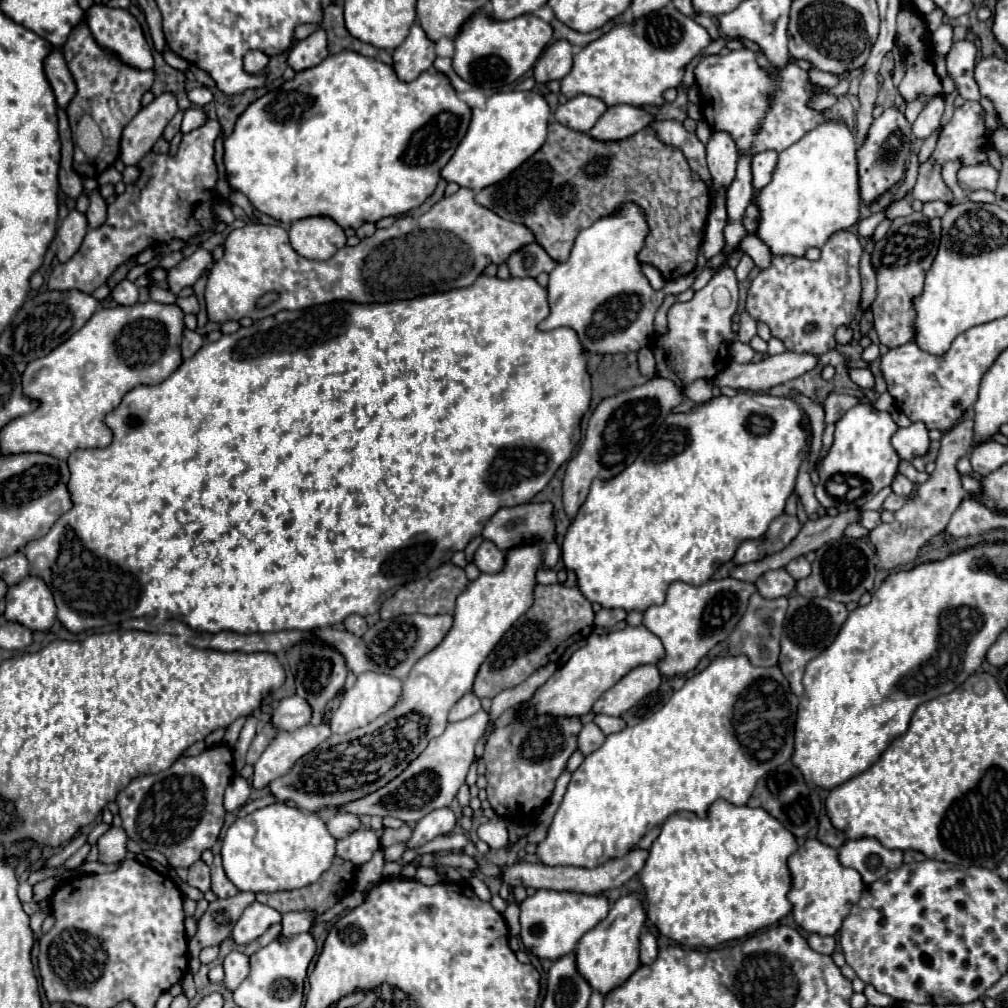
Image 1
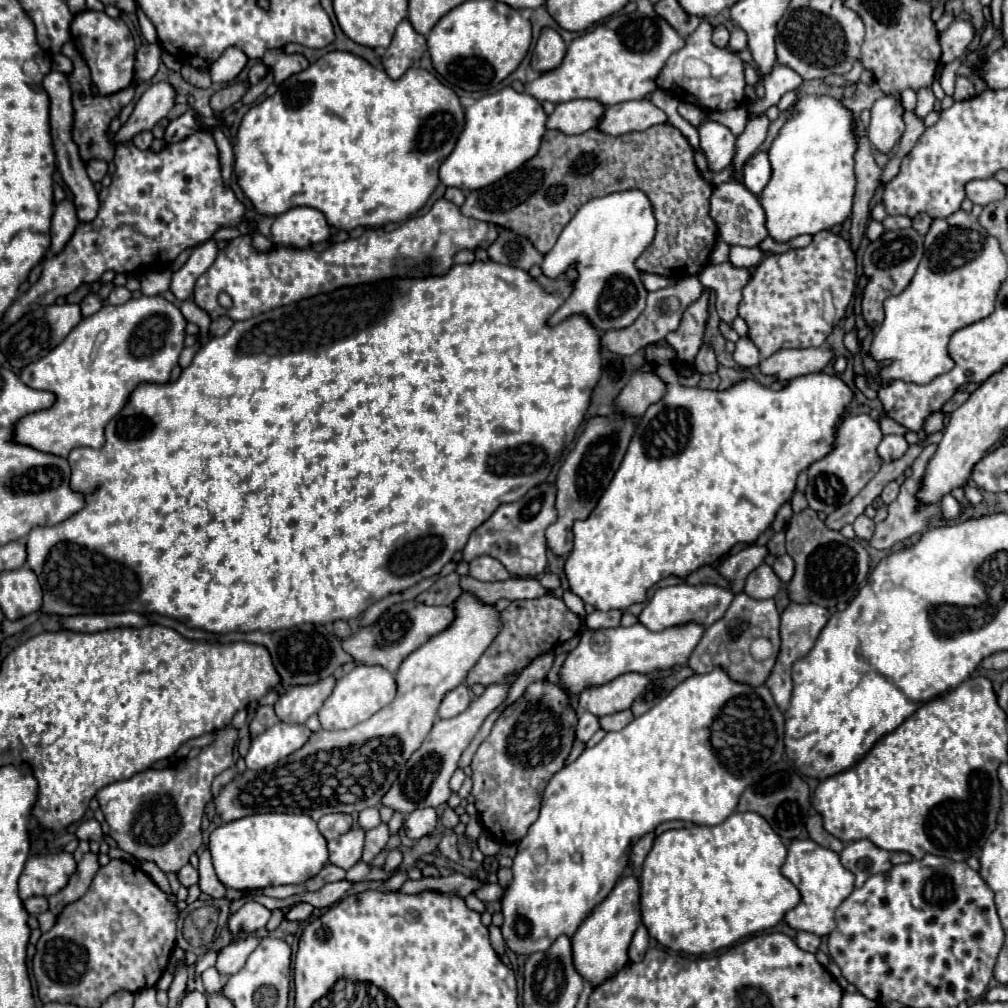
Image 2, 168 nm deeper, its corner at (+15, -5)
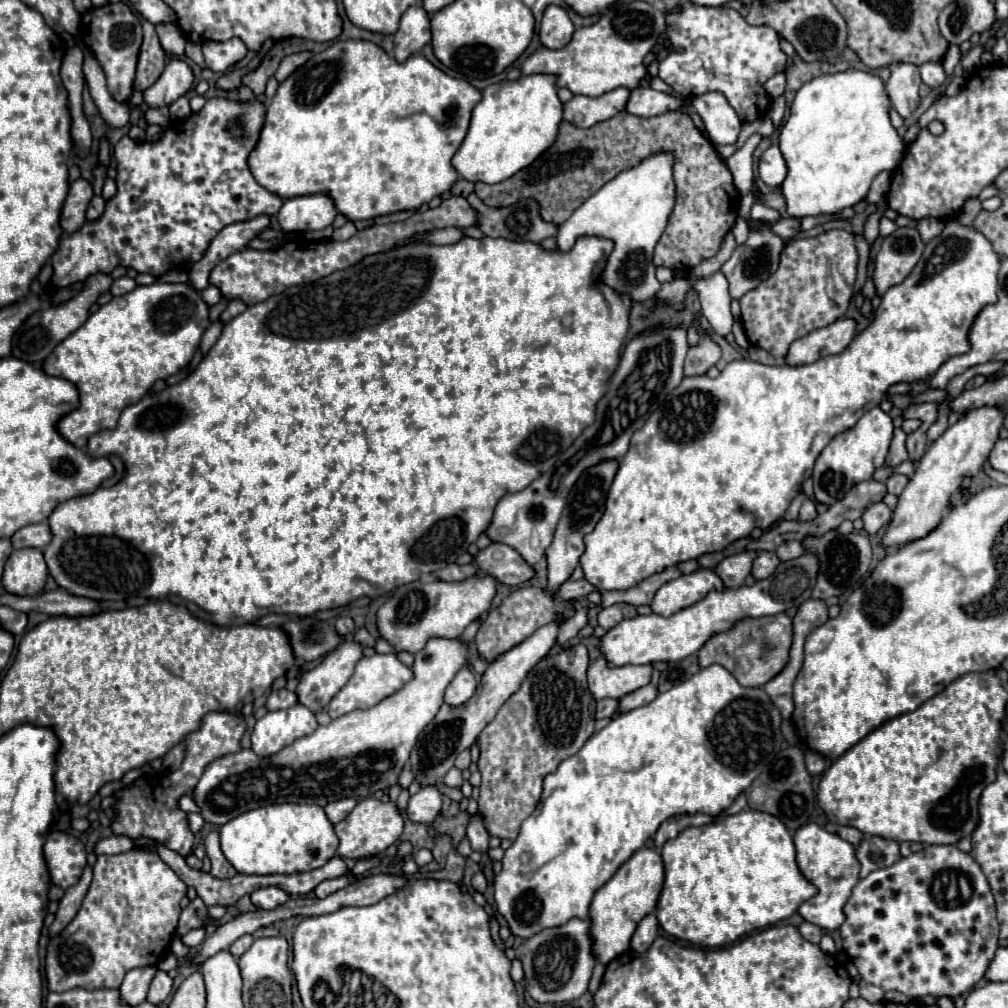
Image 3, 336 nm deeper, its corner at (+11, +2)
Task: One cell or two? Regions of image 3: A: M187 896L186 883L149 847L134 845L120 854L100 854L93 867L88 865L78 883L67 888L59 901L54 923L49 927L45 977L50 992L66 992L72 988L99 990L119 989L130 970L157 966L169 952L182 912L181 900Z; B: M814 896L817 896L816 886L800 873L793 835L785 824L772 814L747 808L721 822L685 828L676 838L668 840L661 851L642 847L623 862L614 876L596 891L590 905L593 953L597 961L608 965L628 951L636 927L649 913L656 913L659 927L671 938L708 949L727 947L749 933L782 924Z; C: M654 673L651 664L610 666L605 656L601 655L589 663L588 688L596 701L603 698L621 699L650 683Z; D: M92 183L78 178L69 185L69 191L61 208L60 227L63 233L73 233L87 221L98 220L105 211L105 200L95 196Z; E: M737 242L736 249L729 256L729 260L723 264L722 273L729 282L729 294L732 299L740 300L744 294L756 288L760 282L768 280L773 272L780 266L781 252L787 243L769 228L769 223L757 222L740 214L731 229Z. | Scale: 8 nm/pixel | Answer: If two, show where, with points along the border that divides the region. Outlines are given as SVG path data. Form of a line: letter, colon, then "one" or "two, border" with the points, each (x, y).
A: two, border (93, 867), (91, 881), (75, 915), (50, 939)
B: two, border (661, 851), (664, 878), (655, 912)
C: one
D: two, border (94, 194), (85, 211), (87, 220)
E: two, border (747, 218), (748, 233), (743, 242), (737, 245)

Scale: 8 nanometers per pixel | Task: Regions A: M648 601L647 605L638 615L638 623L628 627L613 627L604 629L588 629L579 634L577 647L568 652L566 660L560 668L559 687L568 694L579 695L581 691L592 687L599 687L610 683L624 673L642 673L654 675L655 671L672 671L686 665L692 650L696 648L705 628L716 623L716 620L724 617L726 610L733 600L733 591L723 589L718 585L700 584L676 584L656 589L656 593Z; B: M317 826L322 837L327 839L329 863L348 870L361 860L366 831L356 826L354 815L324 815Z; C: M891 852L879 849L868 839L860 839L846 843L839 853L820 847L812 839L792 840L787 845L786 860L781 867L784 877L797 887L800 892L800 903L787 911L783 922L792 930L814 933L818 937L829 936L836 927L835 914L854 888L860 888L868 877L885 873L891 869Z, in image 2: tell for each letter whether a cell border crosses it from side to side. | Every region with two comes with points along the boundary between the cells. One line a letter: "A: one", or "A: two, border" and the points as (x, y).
A: two, border (639, 622), (652, 631), (686, 624), (690, 621), (700, 623), (705, 627)
B: two, border (355, 825), (346, 832), (327, 841)
C: two, border (839, 854), (839, 861), (854, 877), (855, 887)

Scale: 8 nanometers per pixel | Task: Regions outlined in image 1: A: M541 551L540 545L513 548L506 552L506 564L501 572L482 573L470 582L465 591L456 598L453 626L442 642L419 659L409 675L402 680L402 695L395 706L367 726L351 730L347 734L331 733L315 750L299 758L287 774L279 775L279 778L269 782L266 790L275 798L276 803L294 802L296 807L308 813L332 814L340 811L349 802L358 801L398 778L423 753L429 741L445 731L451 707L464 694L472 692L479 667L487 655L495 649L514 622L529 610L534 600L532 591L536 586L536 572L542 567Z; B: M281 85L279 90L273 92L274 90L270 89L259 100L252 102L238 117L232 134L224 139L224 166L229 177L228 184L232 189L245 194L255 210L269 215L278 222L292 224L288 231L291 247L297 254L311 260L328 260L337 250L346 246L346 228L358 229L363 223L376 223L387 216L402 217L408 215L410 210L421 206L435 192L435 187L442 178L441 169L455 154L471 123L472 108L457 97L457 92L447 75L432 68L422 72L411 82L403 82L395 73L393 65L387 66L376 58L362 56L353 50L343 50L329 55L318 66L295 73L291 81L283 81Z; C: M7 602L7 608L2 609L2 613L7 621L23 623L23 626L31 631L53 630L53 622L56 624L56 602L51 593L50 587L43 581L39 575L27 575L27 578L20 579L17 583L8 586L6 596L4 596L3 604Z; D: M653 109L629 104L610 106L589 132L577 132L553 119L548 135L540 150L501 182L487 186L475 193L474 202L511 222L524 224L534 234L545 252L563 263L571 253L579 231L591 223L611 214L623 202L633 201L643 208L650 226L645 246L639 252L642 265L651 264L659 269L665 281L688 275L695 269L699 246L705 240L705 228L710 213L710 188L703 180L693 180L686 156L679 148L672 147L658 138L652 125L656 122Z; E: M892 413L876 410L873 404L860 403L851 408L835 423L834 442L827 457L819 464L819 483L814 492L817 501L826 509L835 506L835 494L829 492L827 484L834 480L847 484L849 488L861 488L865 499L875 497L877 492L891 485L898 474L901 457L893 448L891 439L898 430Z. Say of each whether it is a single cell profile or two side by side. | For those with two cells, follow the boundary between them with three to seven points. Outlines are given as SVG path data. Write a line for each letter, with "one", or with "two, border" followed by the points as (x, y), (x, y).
A: one
B: two, border (291, 223), (296, 219), (311, 214), (325, 214), (333, 218), (344, 228)
C: one
D: two, border (651, 127), (646, 126), (627, 137), (616, 140), (603, 140), (586, 133)
E: one

